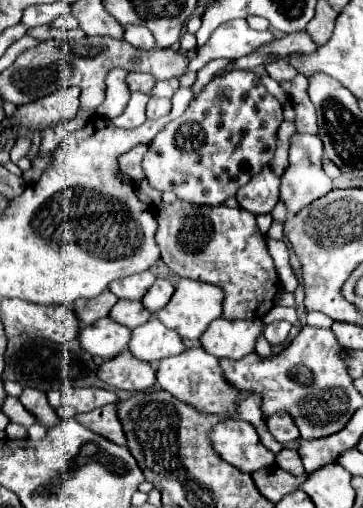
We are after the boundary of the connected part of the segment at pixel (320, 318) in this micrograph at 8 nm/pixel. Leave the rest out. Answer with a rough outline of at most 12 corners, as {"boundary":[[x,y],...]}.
{"boundary":[[308,313],[310,327],[330,327],[334,321],[324,313]]}

